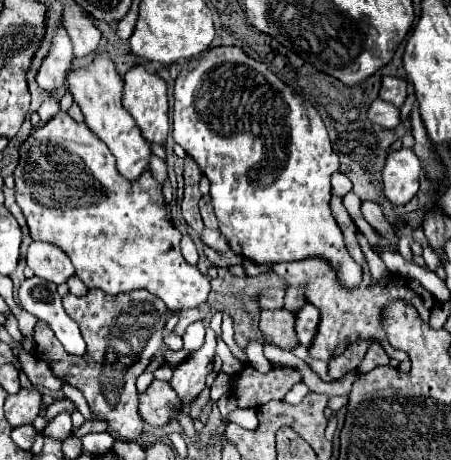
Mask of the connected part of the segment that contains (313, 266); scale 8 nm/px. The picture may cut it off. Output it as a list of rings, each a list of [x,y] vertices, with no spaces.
[[[333,195],[331,197],[331,213],[337,221],[337,225],[341,227],[341,233],[343,233],[343,239],[345,239],[345,247],[347,247],[347,253],[355,259],[355,263],[361,265],[363,269],[363,281],[357,285],[357,287],[343,287],[337,279],[337,271],[333,265],[329,265],[329,261],[321,259],[321,257],[309,257],[309,259],[303,259],[303,261],[293,261],[293,263],[277,263],[273,267],[273,271],[277,275],[281,275],[289,285],[307,285],[307,299],[309,303],[313,303],[319,311],[321,311],[321,323],[319,323],[319,331],[317,331],[317,337],[309,349],[311,357],[315,359],[323,359],[323,355],[327,359],[331,359],[333,355],[337,353],[343,353],[345,347],[357,339],[373,339],[373,341],[379,341],[387,355],[391,359],[397,359],[397,361],[407,361],[409,355],[407,353],[401,353],[397,349],[393,349],[391,345],[385,345],[385,329],[383,329],[383,323],[381,323],[381,313],[385,309],[387,303],[393,303],[393,301],[405,301],[409,305],[413,305],[419,313],[419,317],[423,321],[429,321],[429,313],[431,313],[431,305],[433,305],[433,297],[419,297],[419,291],[423,289],[417,281],[413,279],[395,279],[393,275],[385,277],[383,281],[379,283],[371,283],[369,279],[369,269],[367,269],[367,263],[365,263],[365,257],[361,253],[361,247],[355,239],[355,223],[351,221],[345,205],[343,205],[343,197],[341,195]]]

